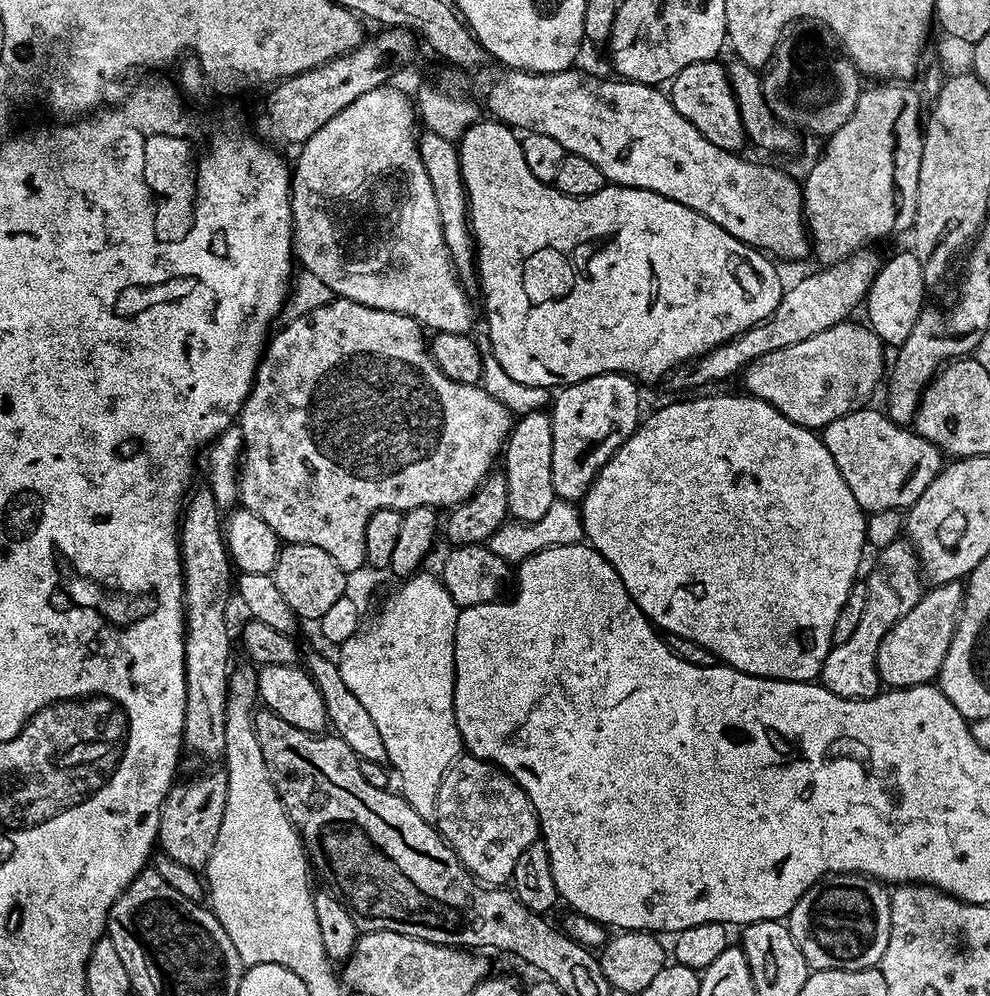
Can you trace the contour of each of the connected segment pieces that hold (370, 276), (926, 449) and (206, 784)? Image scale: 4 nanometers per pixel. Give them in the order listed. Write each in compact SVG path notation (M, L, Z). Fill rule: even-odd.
M385 82L380 88L370 90L370 94L362 94L346 106L322 130L318 130L299 149L300 157L291 169L292 174L292 243L294 256L299 267L309 271L322 282L329 284L329 288L339 299L353 300L359 304L365 304L378 310L390 310L398 314L413 316L425 329L436 332L463 332L471 333L472 308L468 305L468 296L465 285L456 275L456 268L444 244L442 234L442 218L438 218L438 198L434 198L434 186L430 182L430 174L426 174L426 166L420 157L420 141L418 139L418 113L414 107L413 97L391 88L391 83Z
M865 406L842 418L834 418L822 430L824 445L830 450L830 458L834 458L834 466L846 478L850 494L854 494L865 513L907 510L922 498L922 490L934 482L946 457L934 442L919 436L911 427L895 424L881 409L879 412L872 407Z
M223 770L196 776L185 784L173 783L160 811L160 835L158 848L163 855L174 858L181 866L204 870L214 850L218 830L222 826L222 814L226 814L226 790L228 773Z

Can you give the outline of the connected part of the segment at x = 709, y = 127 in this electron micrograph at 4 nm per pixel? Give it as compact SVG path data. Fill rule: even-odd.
M703 60L686 66L670 82L670 99L674 110L682 114L714 146L727 152L739 153L740 147L746 144L742 118L738 110L736 97L732 95L732 84L728 81L725 65L716 60Z

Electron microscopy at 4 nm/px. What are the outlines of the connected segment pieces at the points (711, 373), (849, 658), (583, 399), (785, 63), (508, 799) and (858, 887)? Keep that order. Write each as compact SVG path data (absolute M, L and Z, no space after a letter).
M861 250L850 254L837 264L821 267L821 272L812 272L809 276L802 277L793 288L785 287L784 296L769 319L755 324L742 335L727 340L722 346L697 356L695 360L672 369L666 377L666 384L680 392L724 380L735 373L741 373L746 365L762 354L772 353L785 346L794 346L797 342L804 342L814 334L830 329L831 326L845 323L854 308L865 303L876 273L880 271L882 256L872 251L876 250Z
M901 538L895 540L890 546L879 549L877 556L880 557L877 558L876 565L872 568L872 573L866 577L868 593L866 594L866 611L862 613L862 622L858 622L858 630L854 630L854 634L850 634L850 638L846 638L846 642L832 645L818 677L819 683L823 684L824 687L829 688L831 692L847 700L865 700L881 691L880 675L876 669L878 646L882 642L882 638L886 638L888 631L903 616L910 614L910 610L914 610L914 606L920 601L921 596L926 591L925 585L920 585L920 580L922 581L922 569L919 559L907 539Z
M603 372L577 384L565 384L555 393L550 404L554 434L552 473L559 499L583 501L602 466L636 431L642 419L640 392L636 387L637 381L623 372Z
M793 27L777 44L762 76L764 97L770 110L783 124L788 124L804 134L813 132L816 136L827 138L840 129L842 122L846 122L850 114L854 114L862 91L862 77L860 71L853 66L851 60L838 47L837 41L827 31L815 32L812 28L800 27Z
M467 754L457 756L442 778L434 823L467 872L485 886L507 885L522 850L540 836L540 820L522 786L489 760Z
M837 872L810 886L810 890L798 898L786 923L809 969L853 972L875 968L882 954L886 954L886 942L890 942L891 901L889 889L881 881L860 872Z

